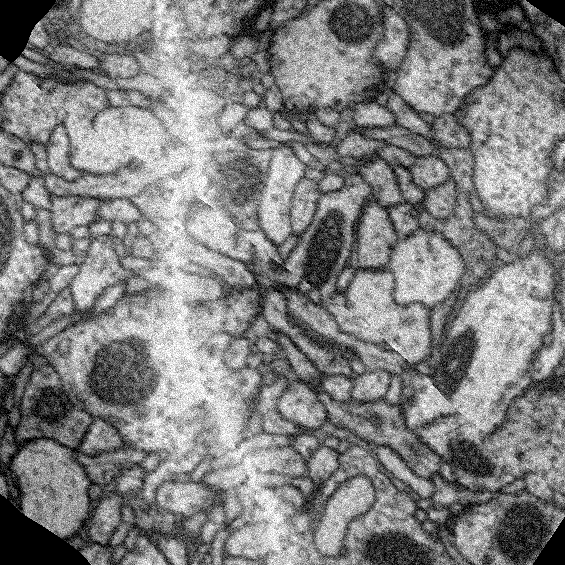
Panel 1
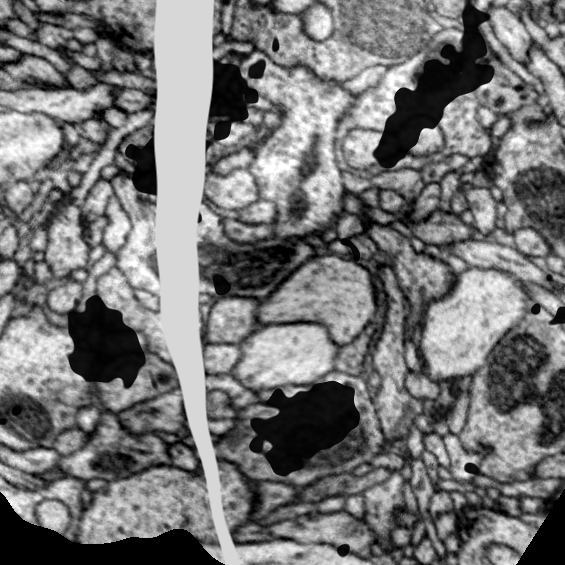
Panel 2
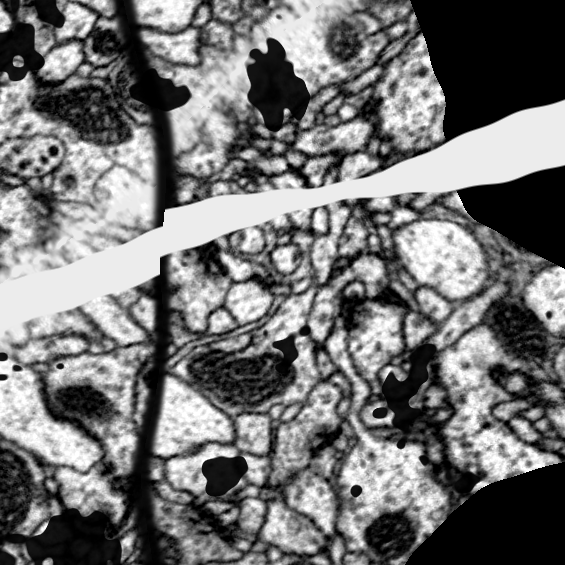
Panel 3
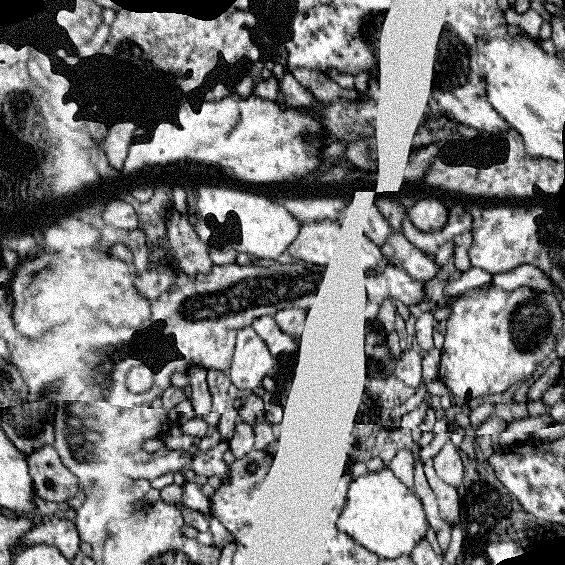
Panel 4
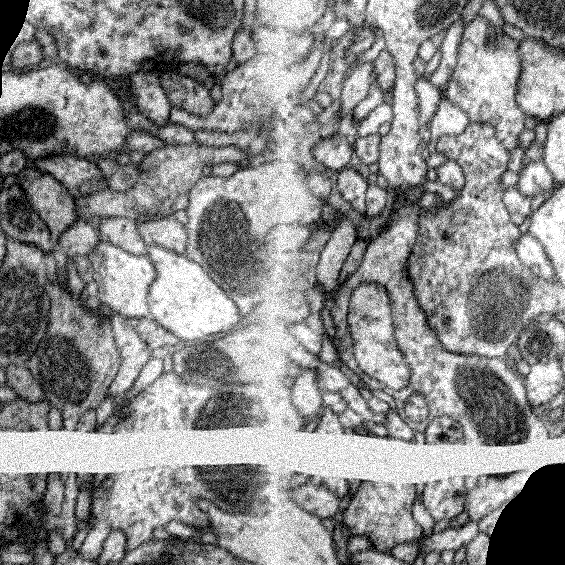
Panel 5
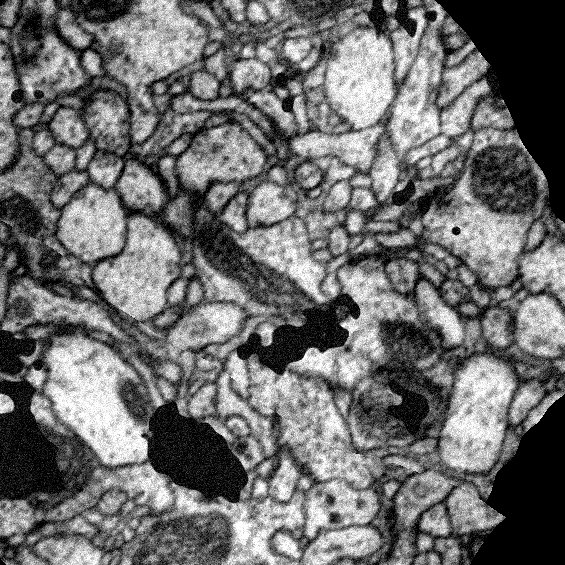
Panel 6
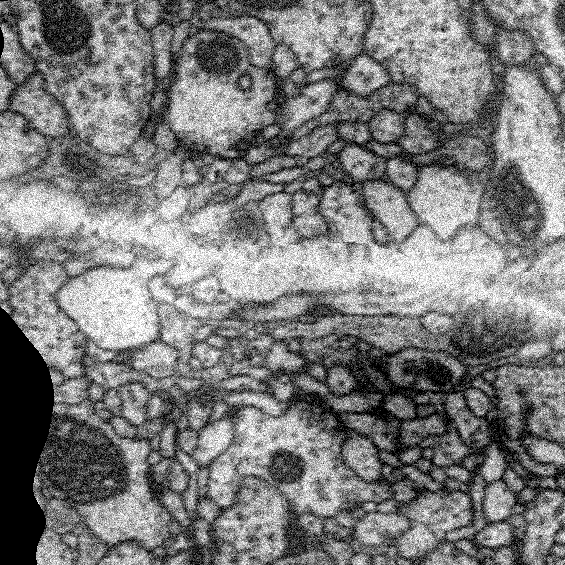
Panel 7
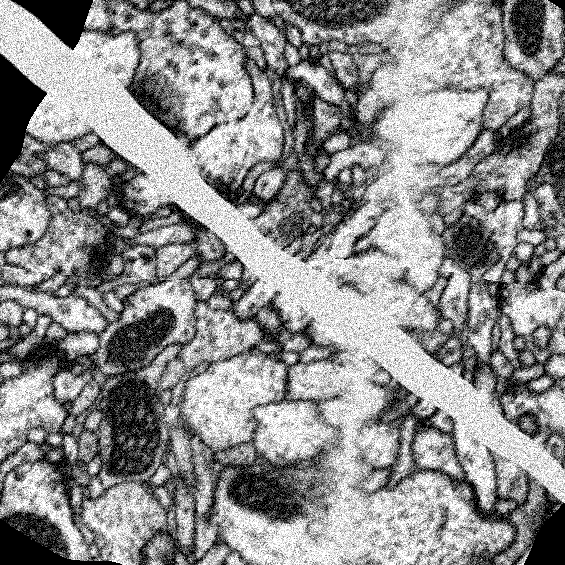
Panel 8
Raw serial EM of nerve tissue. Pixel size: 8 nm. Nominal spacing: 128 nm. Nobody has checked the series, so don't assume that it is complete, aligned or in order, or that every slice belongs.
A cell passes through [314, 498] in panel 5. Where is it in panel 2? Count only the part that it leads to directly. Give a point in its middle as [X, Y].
[483, 205]

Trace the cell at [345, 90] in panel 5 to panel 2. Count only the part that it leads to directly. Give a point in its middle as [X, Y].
[31, 65]

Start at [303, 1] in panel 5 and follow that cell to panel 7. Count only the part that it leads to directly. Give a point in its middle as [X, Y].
[113, 308]

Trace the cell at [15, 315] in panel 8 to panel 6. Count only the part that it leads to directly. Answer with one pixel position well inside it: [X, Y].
[354, 542]

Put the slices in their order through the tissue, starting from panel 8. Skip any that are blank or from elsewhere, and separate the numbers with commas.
8, 7, 1, 4, 6, 2, 3, 5

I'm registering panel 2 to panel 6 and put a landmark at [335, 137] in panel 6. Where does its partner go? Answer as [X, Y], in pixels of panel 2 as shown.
[96, 147]

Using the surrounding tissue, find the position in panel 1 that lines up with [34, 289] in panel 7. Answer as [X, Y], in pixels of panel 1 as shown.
[81, 102]

